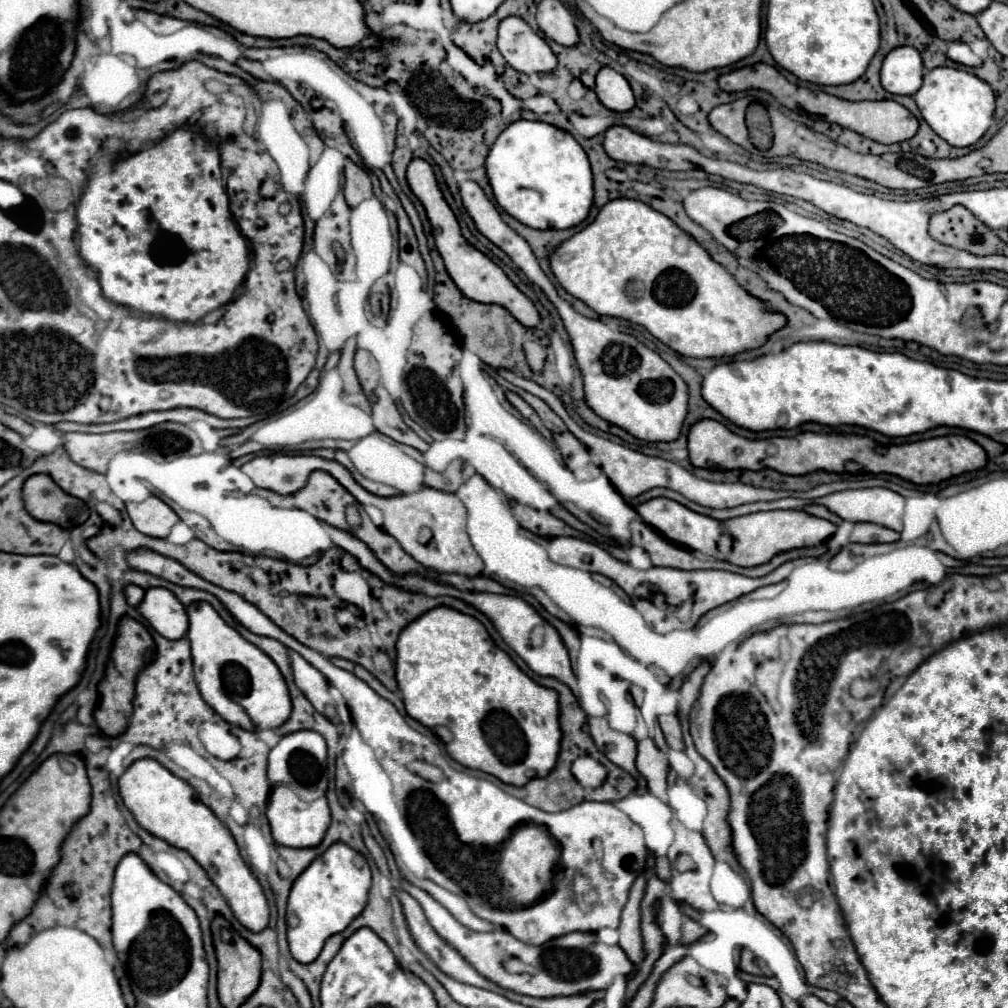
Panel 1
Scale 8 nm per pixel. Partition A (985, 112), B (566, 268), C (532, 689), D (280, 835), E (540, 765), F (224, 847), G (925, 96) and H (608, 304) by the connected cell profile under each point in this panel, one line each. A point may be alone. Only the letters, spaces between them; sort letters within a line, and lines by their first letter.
A G
B H
C E
D
F

